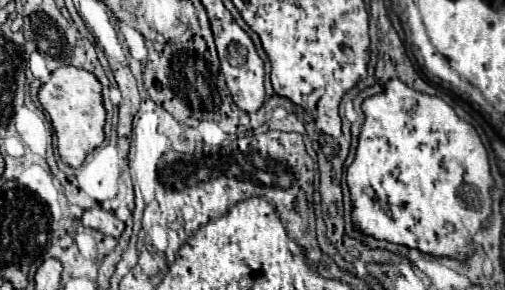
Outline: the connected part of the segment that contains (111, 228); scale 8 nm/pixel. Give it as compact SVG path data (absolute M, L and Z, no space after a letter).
M94 204L90 210L84 212L82 224L88 226L88 228L94 228L94 230L106 234L106 236L114 236L114 238L118 238L124 230L124 222L120 222L114 216L114 212L104 210L100 204Z

